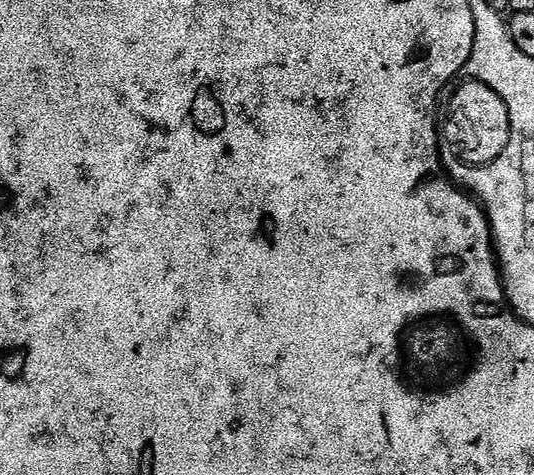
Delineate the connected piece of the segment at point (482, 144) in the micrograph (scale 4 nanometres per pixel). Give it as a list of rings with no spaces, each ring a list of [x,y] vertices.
[[[472,79],[462,82],[454,91],[449,106],[446,109],[444,106],[443,116],[439,121],[439,133],[453,133],[453,161],[461,161],[461,169],[476,171],[483,163],[481,153],[496,155],[507,148],[507,143],[511,143],[511,115],[503,99],[499,99],[499,95],[495,95],[495,91],[487,87],[487,83]]]

